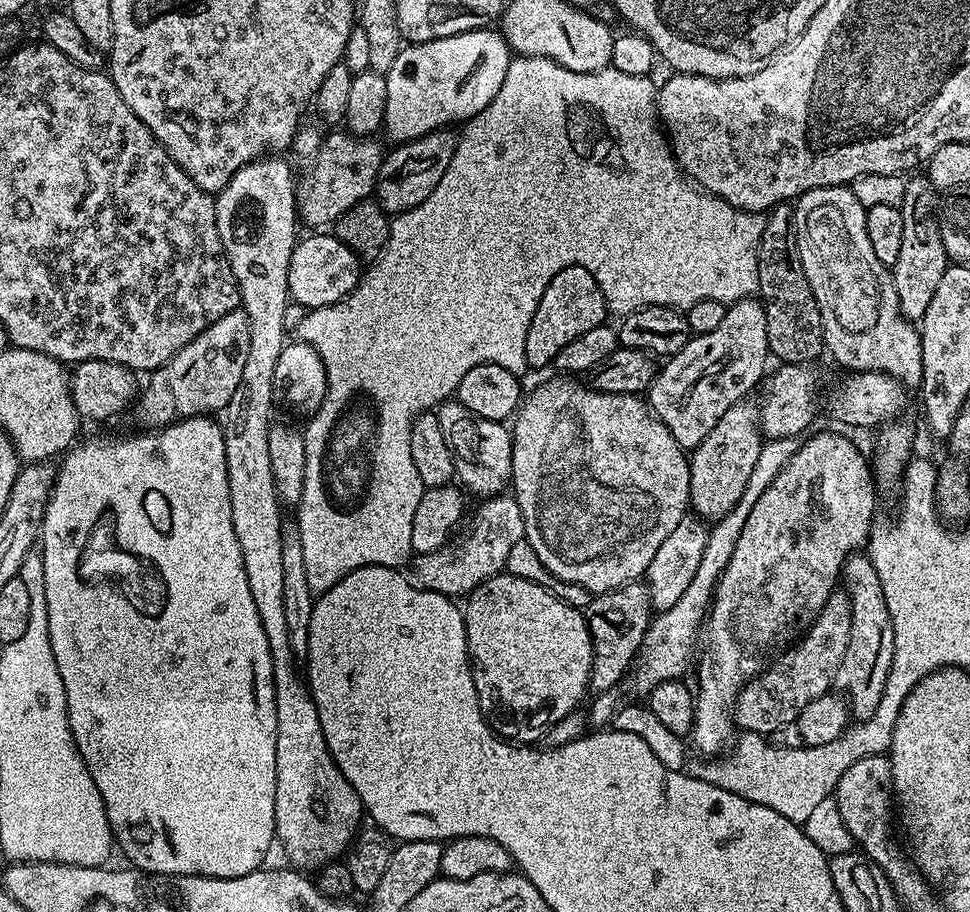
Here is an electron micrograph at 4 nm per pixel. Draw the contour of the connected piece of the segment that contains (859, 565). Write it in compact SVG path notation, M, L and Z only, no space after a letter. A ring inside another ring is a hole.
M853 554L845 560L842 584L850 602L850 642L846 642L846 654L838 662L834 684L837 689L841 688L851 719L859 722L874 714L882 698L886 674L890 674L894 658L894 626L890 622L886 594L882 594L882 582L878 582L878 570L874 570L867 554Z

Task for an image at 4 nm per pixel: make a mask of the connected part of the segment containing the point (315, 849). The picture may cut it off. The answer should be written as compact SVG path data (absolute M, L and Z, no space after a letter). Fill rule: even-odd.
M268 154L259 160L252 160L246 166L242 166L242 170L238 170L238 174L234 174L234 178L230 178L230 182L226 182L226 186L215 197L216 201L216 221L218 222L218 238L224 247L226 258L230 262L230 270L236 279L236 285L240 291L240 302L243 307L246 318L250 322L250 351L246 354L246 363L242 369L242 378L238 382L238 386L234 389L230 402L226 402L226 406L222 410L222 427L224 429L224 445L226 446L226 474L230 482L230 510L234 518L234 534L238 534L238 546L242 546L242 562L246 566L246 582L250 582L250 594L254 598L254 607L258 609L258 618L262 618L262 630L266 630L266 642L270 642L270 658L272 659L272 673L274 674L274 698L276 699L276 797L274 798L274 822L276 823L276 840L284 843L284 852L288 855L287 863L295 866L300 870L318 870L324 864L328 864L332 860L339 860L347 853L351 843L356 839L356 833L361 827L362 805L358 794L354 790L354 786L350 786L350 782L346 778L346 774L342 774L342 770L338 770L338 766L334 762L334 758L328 749L326 738L322 734L322 722L320 715L316 709L316 704L312 700L312 693L306 683L305 677L296 667L298 661L295 654L290 650L290 630L286 630L286 613L284 599L282 598L282 534L280 526L282 523L282 515L280 516L280 508L282 509L282 501L276 491L274 473L270 466L269 441L267 438L268 429L273 426L274 418L272 418L272 408L274 409L274 366L277 365L278 356L282 354L286 345L286 329L283 326L285 321L286 306L290 302L288 295L288 271L290 270L290 254L294 250L298 239L298 231L296 232L296 224L298 225L298 213L296 210L296 180L292 176L292 168L286 161L280 160L279 155Z

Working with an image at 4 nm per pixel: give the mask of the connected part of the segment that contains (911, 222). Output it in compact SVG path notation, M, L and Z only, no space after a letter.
M916 175L911 177L913 180L907 181L906 194L898 206L902 214L902 247L898 253L898 262L890 266L900 299L900 312L913 322L919 322L926 314L926 306L930 306L930 301L938 290L938 282L942 282L942 274L946 274L950 266L946 246L942 246L938 190L929 182L927 175Z

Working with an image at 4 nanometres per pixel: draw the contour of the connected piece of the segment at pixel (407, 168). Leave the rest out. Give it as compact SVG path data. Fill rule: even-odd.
M440 129L428 135L420 136L417 139L405 141L397 145L396 150L391 150L385 155L384 162L379 168L379 178L376 179L374 194L380 207L389 214L399 214L420 205L422 201L430 196L434 187L441 181L442 174L450 164L453 157L453 150L456 148L457 137L449 129Z

